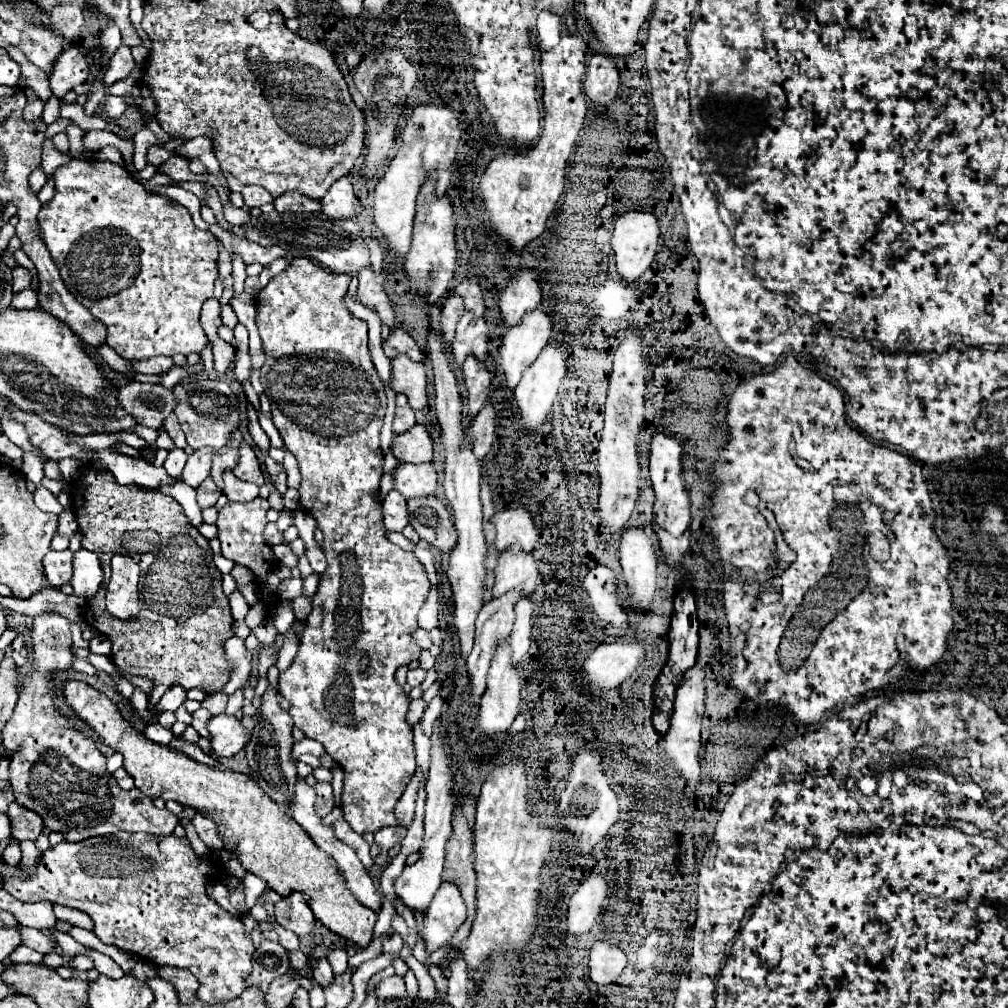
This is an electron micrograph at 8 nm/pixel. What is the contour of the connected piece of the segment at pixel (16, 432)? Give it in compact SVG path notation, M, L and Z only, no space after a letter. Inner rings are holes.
M1 416L1 428L3 428L3 434L5 434L13 444L17 444L23 452L35 452L35 454L39 454L39 452L31 446L29 436L25 436L25 428L21 428L21 424L9 420L7 416Z

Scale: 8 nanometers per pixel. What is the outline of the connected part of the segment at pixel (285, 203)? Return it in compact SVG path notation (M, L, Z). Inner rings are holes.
M285 192L279 198L275 198L273 204L279 212L317 212L321 206L317 200L307 198L299 192Z

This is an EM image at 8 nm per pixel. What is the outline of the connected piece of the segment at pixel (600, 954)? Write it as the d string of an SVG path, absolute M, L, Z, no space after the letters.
M595 942L589 950L589 978L597 984L597 986L609 986L613 984L621 972L627 966L627 956L607 944L607 942Z

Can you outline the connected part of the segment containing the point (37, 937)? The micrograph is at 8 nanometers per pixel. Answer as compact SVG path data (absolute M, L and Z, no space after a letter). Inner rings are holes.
M17 926L17 928L21 930L19 936L23 938L23 944L25 944L25 946L29 946L29 948L41 952L41 954L51 952L51 940L49 940L47 936L43 936L39 930L27 928L27 926Z

